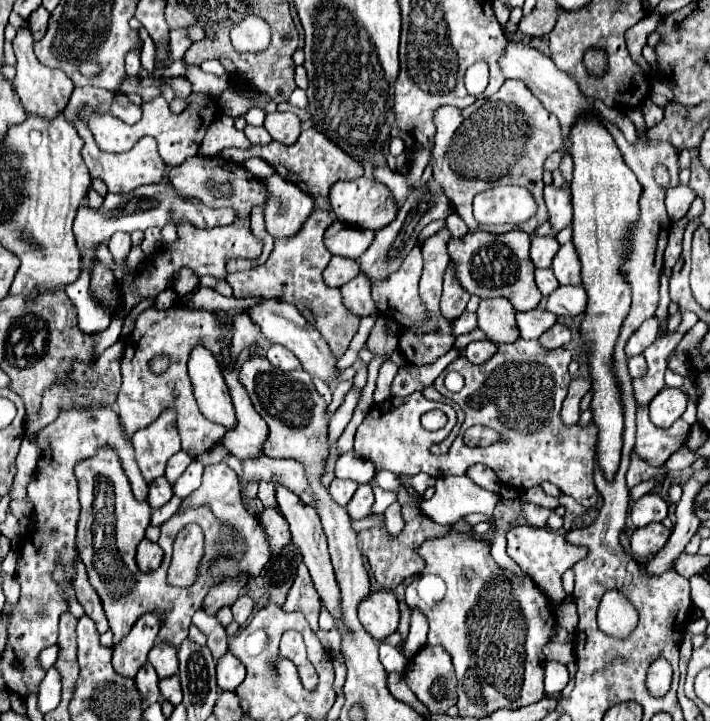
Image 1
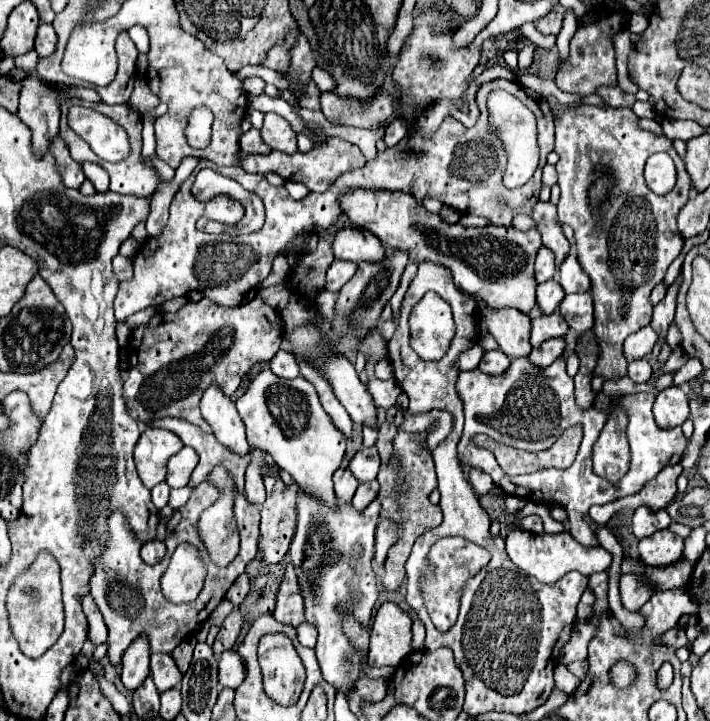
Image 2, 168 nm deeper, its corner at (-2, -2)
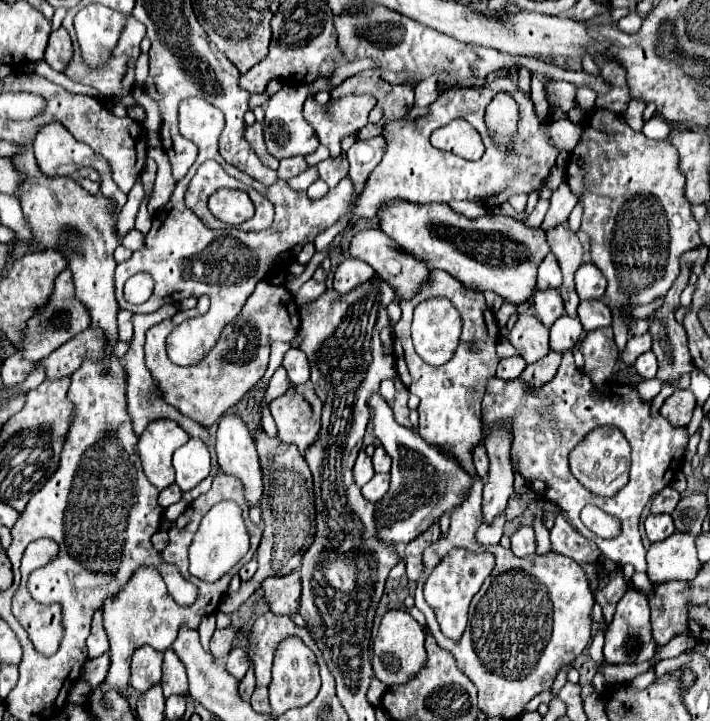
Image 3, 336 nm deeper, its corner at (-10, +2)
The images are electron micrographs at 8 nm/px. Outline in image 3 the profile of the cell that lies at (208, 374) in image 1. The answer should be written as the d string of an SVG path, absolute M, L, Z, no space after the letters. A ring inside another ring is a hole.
M224 416L222 418L222 422L218 426L218 434L216 434L216 458L218 458L218 468L222 474L234 476L242 482L244 500L248 502L248 506L250 508L256 506L262 496L262 470L260 470L254 440L252 440L246 424L238 416Z

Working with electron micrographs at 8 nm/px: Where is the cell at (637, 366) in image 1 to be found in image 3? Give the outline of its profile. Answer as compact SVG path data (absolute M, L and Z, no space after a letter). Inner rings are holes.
M646 352L646 354L638 356L638 360L634 362L634 370L636 370L640 376L644 376L644 378L654 378L654 372L658 370L654 352Z

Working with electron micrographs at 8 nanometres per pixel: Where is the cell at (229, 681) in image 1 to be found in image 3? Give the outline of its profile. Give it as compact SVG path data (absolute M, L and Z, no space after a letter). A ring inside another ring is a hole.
M234 648L230 654L228 654L228 660L226 660L226 670L236 676L238 680L244 678L244 674L248 672L250 668L250 658L248 658L248 652L244 648Z

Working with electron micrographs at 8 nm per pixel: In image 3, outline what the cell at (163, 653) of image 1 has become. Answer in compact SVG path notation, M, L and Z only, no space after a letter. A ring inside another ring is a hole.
M172 650L164 654L164 668L162 668L162 690L164 696L186 696L188 694L188 680L186 680L186 670L182 668L182 662L174 656Z

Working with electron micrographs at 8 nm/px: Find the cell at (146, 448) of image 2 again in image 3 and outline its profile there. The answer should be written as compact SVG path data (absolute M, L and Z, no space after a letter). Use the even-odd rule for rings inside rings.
M168 418L152 420L142 432L138 440L140 462L146 478L158 490L164 490L170 484L174 484L172 454L188 440L190 440L190 434L178 422Z

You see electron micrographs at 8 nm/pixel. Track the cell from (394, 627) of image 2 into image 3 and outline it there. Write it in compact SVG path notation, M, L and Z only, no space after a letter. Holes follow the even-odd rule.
M388 610L384 614L372 650L374 650L374 656L372 656L374 674L386 686L406 684L426 664L426 650L424 650L424 632L422 632L422 626L408 612L404 612L404 610Z

